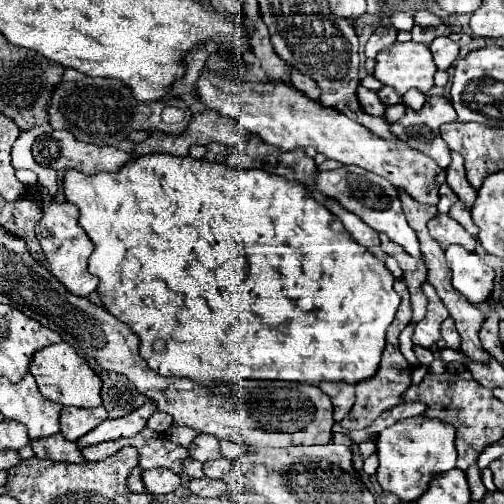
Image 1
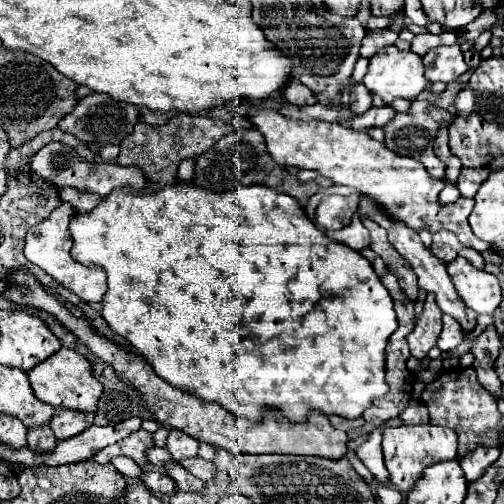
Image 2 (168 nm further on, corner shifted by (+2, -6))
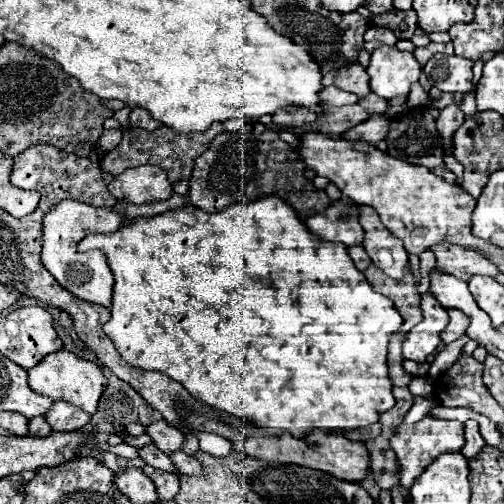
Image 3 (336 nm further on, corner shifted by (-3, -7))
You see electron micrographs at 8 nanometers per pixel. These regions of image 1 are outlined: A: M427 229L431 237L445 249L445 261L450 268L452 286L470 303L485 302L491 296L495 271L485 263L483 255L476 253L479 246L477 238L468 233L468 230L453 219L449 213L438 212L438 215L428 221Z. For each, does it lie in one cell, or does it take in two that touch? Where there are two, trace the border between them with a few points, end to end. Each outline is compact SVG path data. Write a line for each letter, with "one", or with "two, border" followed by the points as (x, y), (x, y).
A: two, border (446, 249), (451, 243), (456, 243), (470, 251), (475, 251)

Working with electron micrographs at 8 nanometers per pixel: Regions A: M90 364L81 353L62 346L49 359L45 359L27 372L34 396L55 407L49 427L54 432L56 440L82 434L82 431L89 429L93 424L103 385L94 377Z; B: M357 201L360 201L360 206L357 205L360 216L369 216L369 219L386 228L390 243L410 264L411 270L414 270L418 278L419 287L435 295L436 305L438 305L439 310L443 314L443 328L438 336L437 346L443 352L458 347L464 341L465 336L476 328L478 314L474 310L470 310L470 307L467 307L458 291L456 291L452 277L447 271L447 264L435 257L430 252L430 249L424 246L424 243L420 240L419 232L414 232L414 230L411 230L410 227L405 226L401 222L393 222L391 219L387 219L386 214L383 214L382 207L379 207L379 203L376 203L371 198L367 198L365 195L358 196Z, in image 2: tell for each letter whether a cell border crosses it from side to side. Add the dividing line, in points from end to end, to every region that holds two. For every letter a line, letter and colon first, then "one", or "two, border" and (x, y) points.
A: two, border (55, 408), (57, 406), (66, 406), (71, 409), (83, 412), (92, 411), (94, 413)
B: two, border (443, 314), (449, 314), (466, 334)

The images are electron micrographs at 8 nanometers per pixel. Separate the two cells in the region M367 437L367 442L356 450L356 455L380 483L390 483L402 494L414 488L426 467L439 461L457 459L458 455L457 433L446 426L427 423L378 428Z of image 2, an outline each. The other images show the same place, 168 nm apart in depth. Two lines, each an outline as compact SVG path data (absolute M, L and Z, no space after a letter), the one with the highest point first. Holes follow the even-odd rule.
M434 424L400 425L394 428L382 428L382 453L384 465L390 474L389 483L402 494L414 488L424 469L439 461L457 459L457 433L446 426Z
M382 428L374 429L367 436L367 442L357 450L356 455L380 483L389 483L390 474L384 465L384 453L382 453Z

